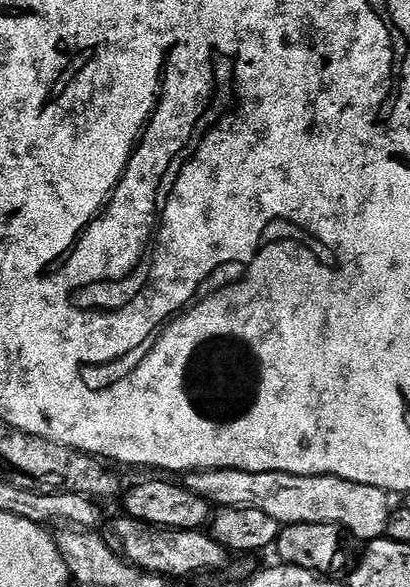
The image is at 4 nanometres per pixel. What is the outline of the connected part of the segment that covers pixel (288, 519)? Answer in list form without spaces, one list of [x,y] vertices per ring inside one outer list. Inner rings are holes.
[[[222,467],[186,472],[181,482],[215,509],[261,509],[261,513],[275,518],[280,525],[337,525],[344,532],[352,531],[362,541],[384,538],[393,510],[392,496],[388,492],[332,475],[294,475],[280,471],[242,471]]]

